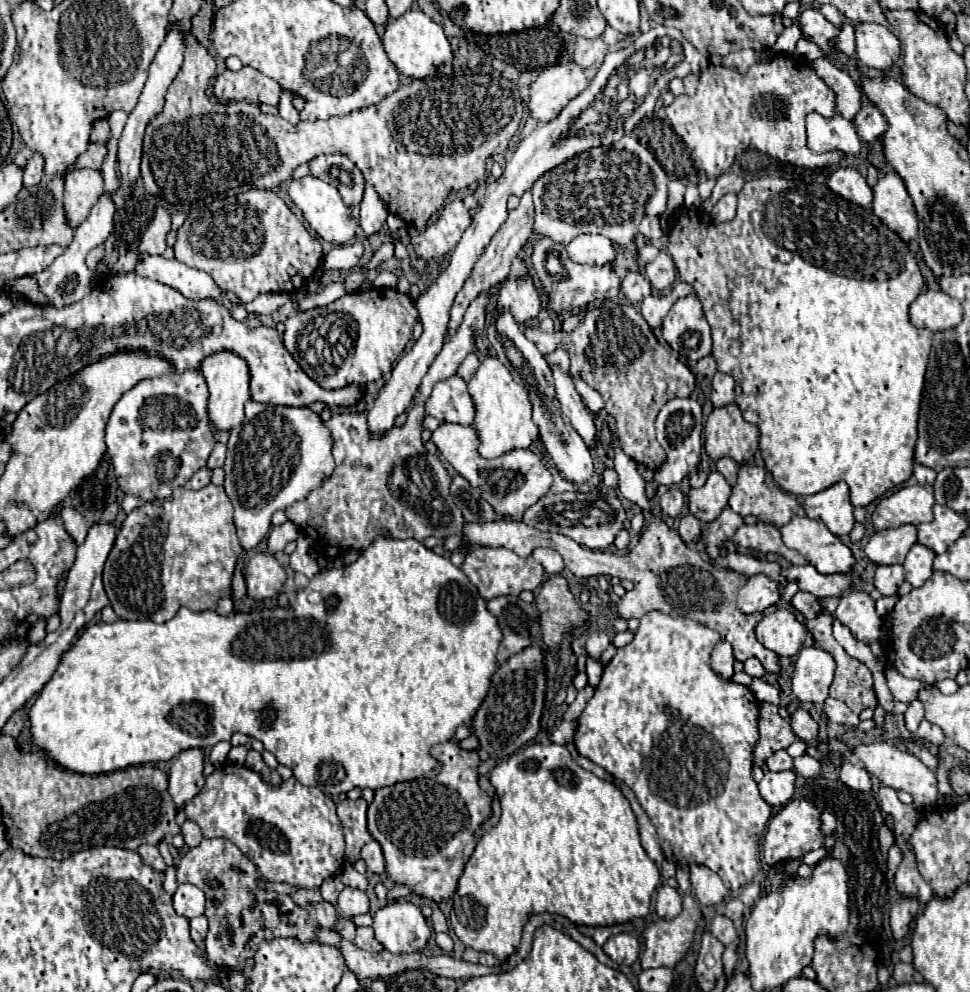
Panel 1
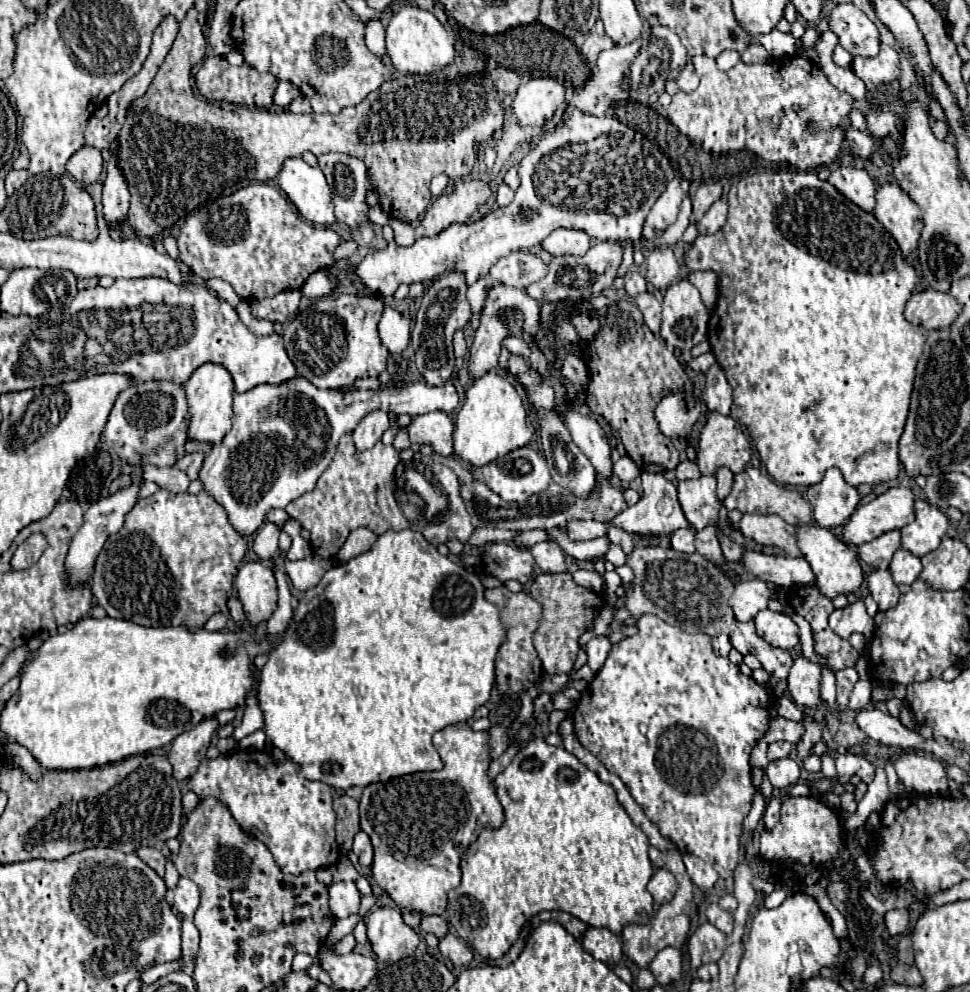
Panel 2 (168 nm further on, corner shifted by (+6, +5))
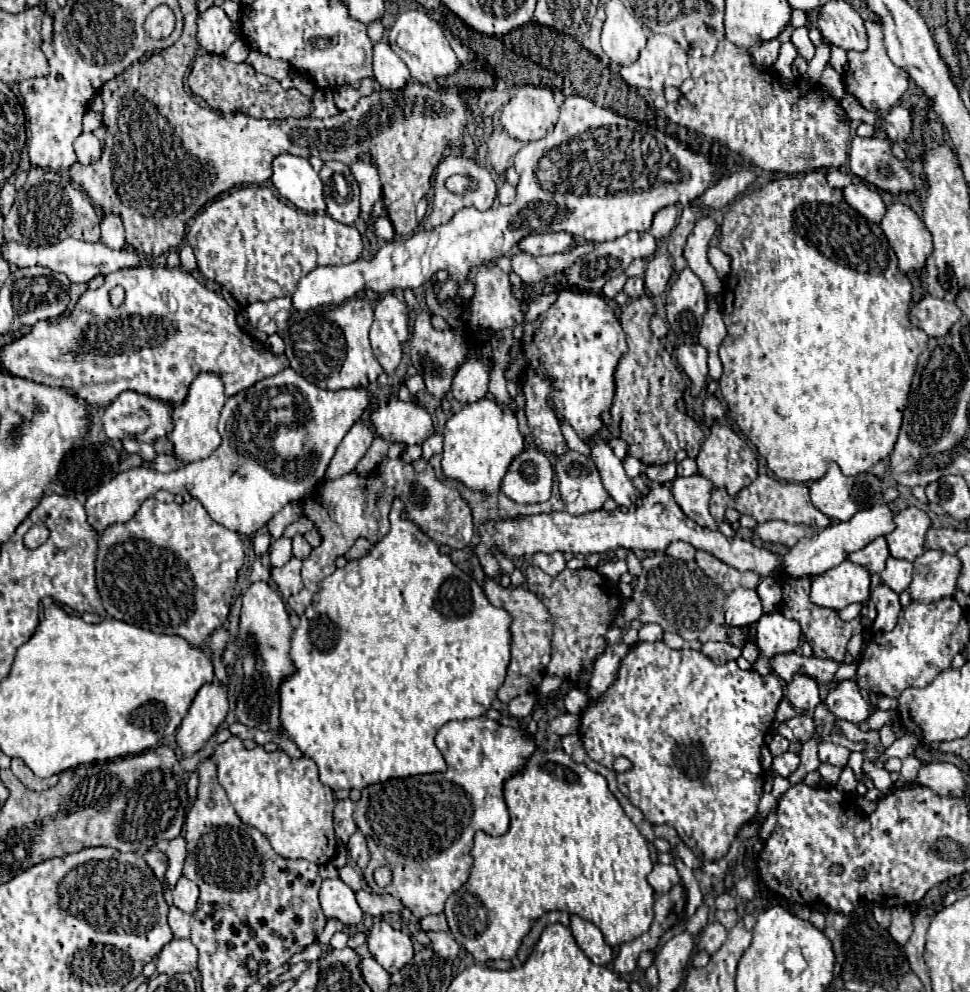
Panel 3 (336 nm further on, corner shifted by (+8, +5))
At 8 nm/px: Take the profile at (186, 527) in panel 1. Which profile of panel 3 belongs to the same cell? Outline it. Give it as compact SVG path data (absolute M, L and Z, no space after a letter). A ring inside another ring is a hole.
M148 497L130 521L112 523L100 535L96 585L110 617L152 633L180 635L190 645L202 647L208 637L228 619L244 557L244 543L240 535L212 521L198 499L192 499L190 503L160 503L154 497Z

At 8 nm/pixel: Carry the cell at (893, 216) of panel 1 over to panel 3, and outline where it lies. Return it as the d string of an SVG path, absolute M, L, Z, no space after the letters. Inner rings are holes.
M902 203L890 205L880 227L896 251L902 273L924 269L928 255L932 255L932 235L910 207Z

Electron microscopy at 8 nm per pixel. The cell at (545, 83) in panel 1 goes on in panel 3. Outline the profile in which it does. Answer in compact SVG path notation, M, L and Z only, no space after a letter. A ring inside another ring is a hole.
M522 87L502 109L500 123L510 137L528 143L542 139L558 119L560 107L546 87Z

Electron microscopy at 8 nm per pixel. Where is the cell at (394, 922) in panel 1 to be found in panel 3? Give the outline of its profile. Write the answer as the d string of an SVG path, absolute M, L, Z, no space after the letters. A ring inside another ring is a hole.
M386 921L374 923L368 933L368 947L372 957L392 975L412 961L412 941L406 933L396 931Z

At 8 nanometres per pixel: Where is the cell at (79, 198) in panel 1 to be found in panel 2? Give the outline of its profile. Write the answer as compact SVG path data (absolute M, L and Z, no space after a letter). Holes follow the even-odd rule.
M82 147L78 149L70 161L66 163L66 173L84 189L86 185L92 185L100 179L102 173L102 155L94 147Z

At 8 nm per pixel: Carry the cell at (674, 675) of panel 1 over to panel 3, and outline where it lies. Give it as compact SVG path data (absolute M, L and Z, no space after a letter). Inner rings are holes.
M664 641L636 643L624 657L616 683L598 703L582 711L580 739L588 757L608 769L616 757L630 759L632 769L616 773L618 789L652 825L672 825L698 859L716 861L728 853L740 827L758 813L764 785L760 749L782 695L782 681L776 673L762 677L754 669L742 671L736 661L716 665L700 651L676 651Z

